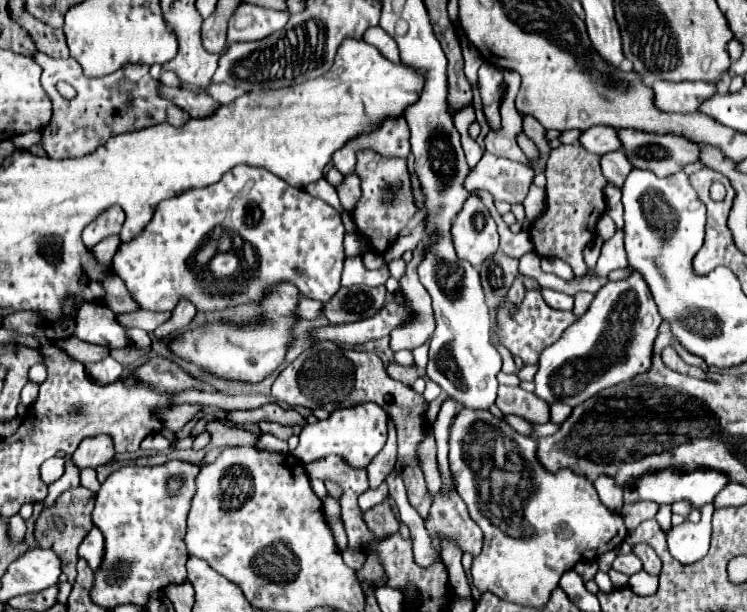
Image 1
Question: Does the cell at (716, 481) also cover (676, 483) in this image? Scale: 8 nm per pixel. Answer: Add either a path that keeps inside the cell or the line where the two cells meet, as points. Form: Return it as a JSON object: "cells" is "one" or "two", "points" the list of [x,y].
{"cells":"one","points":[[696,489]]}

